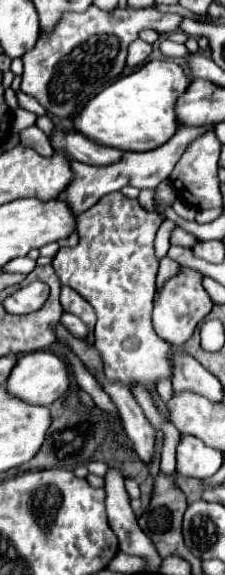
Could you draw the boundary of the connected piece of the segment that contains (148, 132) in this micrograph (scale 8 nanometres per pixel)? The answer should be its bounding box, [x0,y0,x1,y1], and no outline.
[74,60,190,150]

